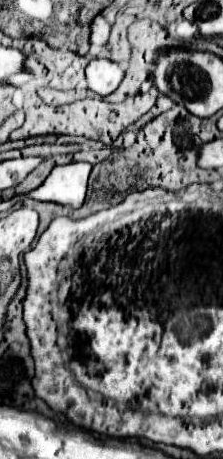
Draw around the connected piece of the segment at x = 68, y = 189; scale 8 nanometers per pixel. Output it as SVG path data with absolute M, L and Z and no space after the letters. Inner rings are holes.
M71 162L65 166L55 166L45 184L39 186L39 200L79 208L85 200L91 168L93 166L89 162Z

